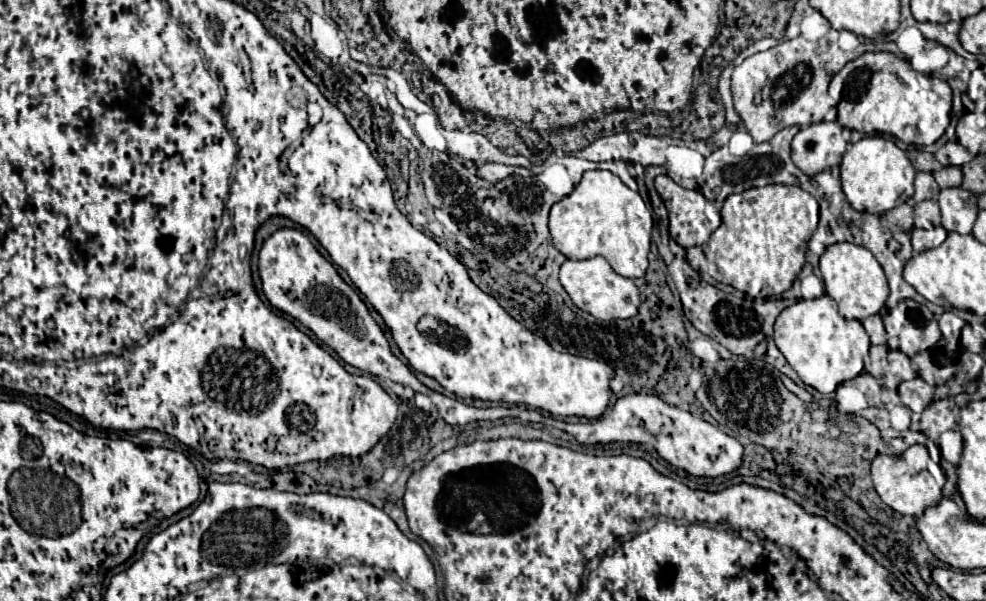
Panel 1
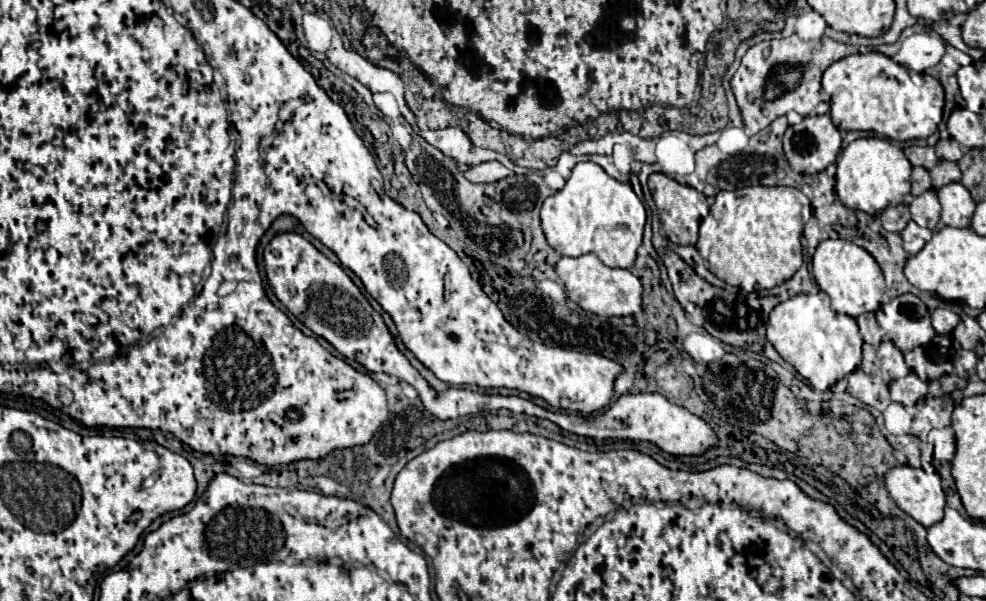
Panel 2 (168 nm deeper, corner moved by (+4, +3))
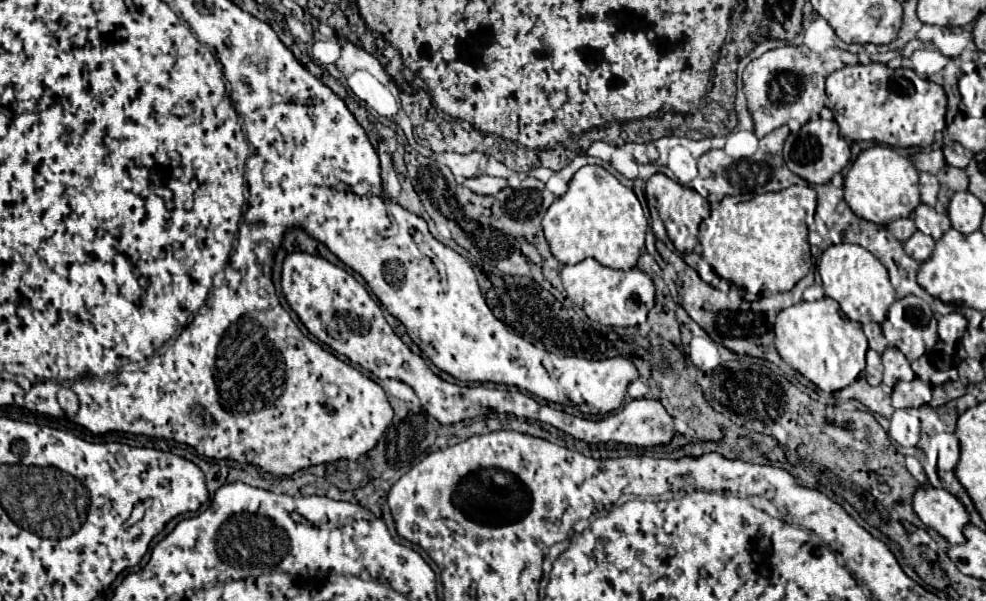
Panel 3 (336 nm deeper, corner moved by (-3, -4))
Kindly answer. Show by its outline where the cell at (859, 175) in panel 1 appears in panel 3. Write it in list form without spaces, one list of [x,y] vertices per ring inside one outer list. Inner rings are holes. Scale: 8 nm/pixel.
[[[881,144],[859,153],[844,177],[843,191],[844,200],[849,203],[851,211],[857,217],[863,217],[877,225],[887,225],[899,217],[909,217],[921,203],[919,171],[911,163],[911,159]]]

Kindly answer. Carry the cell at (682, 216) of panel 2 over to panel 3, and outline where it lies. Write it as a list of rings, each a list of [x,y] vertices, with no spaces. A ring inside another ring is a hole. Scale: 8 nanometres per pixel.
[[[657,173],[653,175],[647,185],[645,185],[645,191],[647,191],[647,197],[655,197],[655,207],[665,223],[665,229],[669,233],[669,239],[673,241],[675,249],[679,253],[693,253],[693,251],[699,251],[699,239],[697,239],[697,231],[699,231],[699,223],[709,217],[709,201],[703,199],[697,191],[689,189],[689,187],[683,187],[675,181],[671,181],[667,175],[663,173]]]

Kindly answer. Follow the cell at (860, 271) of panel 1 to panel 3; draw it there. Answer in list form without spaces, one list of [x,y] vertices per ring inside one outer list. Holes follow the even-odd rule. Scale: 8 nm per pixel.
[[[831,245],[823,251],[819,273],[823,279],[825,295],[841,305],[841,311],[857,323],[883,323],[889,305],[895,301],[895,289],[889,283],[885,265],[861,245]]]

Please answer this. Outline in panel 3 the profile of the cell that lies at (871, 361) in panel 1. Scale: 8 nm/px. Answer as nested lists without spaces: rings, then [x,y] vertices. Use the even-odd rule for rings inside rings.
[[[869,349],[866,353],[866,367],[864,376],[871,385],[879,385],[881,383],[881,375],[883,375],[883,365],[881,365],[881,355],[873,349]]]

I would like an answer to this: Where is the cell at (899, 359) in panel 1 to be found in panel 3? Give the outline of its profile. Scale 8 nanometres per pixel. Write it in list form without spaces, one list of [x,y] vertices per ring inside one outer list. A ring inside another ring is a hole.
[[[889,347],[883,353],[883,367],[885,367],[885,373],[883,373],[883,383],[885,385],[893,387],[897,381],[913,381],[915,379],[915,373],[913,373],[909,361],[895,347]]]

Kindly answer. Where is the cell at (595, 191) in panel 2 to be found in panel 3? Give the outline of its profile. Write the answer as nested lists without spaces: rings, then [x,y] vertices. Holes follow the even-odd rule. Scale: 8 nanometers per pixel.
[[[585,165],[575,173],[575,177],[569,181],[569,191],[559,197],[545,213],[543,217],[543,231],[545,239],[551,247],[551,253],[565,265],[575,265],[587,257],[597,259],[601,265],[619,269],[619,271],[629,271],[637,265],[637,259],[645,247],[645,231],[647,231],[647,217],[643,213],[643,207],[635,193],[621,185],[609,171],[597,165]]]

